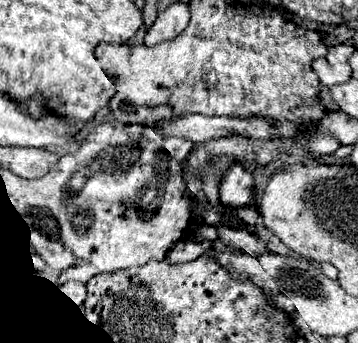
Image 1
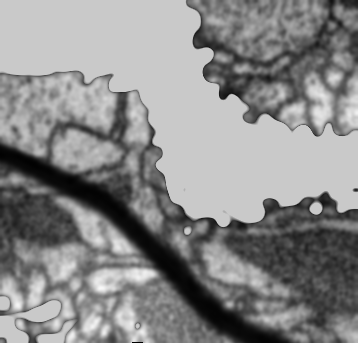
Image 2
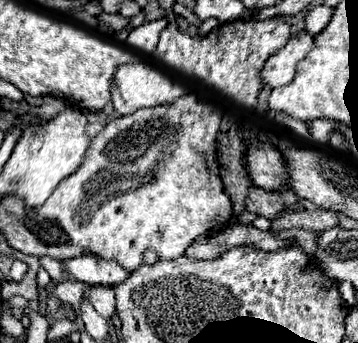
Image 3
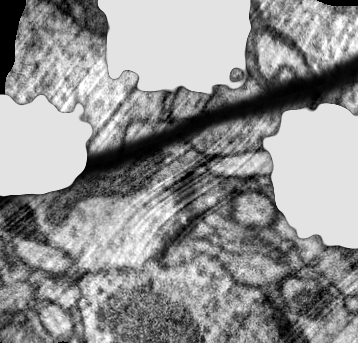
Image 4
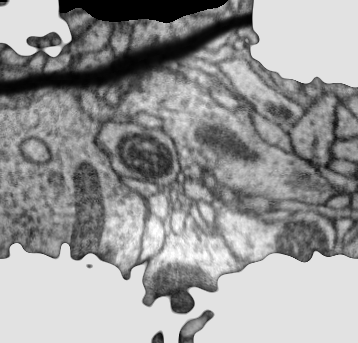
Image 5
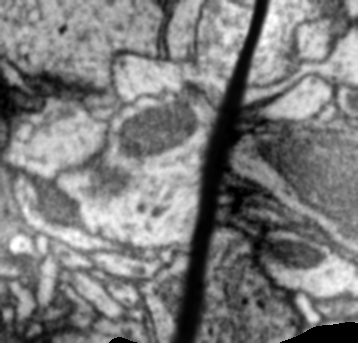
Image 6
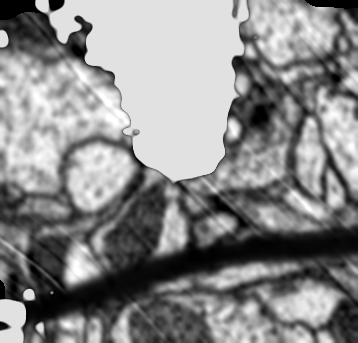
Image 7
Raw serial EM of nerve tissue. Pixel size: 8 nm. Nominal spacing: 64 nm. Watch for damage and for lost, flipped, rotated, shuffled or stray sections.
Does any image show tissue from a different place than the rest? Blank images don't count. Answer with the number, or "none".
5

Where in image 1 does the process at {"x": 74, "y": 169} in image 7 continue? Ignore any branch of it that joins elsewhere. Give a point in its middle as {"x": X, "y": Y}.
{"x": 247, "y": 62}

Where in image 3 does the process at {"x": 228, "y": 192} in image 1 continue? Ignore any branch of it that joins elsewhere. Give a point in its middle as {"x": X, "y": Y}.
{"x": 267, "y": 168}

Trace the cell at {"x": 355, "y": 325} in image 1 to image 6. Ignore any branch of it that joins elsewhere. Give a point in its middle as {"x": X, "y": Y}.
{"x": 303, "y": 265}

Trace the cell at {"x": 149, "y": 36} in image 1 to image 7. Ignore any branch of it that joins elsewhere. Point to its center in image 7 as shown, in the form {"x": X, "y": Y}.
{"x": 148, "y": 251}

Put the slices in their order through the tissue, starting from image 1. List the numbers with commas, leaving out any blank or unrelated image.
1, 4, 3, 6, 2, 7

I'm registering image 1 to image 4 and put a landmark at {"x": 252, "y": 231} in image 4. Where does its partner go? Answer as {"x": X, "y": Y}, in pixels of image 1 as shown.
{"x": 227, "y": 203}

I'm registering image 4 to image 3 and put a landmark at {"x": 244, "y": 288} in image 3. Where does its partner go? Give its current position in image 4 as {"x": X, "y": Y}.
{"x": 202, "y": 312}

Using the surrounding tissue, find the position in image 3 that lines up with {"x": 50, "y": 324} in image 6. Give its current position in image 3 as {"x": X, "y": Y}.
{"x": 58, "y": 341}

